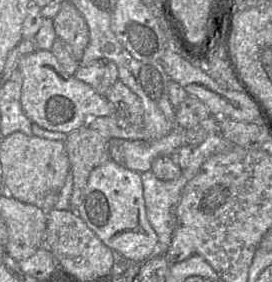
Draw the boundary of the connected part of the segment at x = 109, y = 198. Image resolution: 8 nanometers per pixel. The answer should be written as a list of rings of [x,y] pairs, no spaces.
[[[108,160],[91,171],[76,213],[108,248],[120,253],[129,262],[143,263],[158,250],[157,234],[146,216],[141,174],[118,165],[113,160]]]

